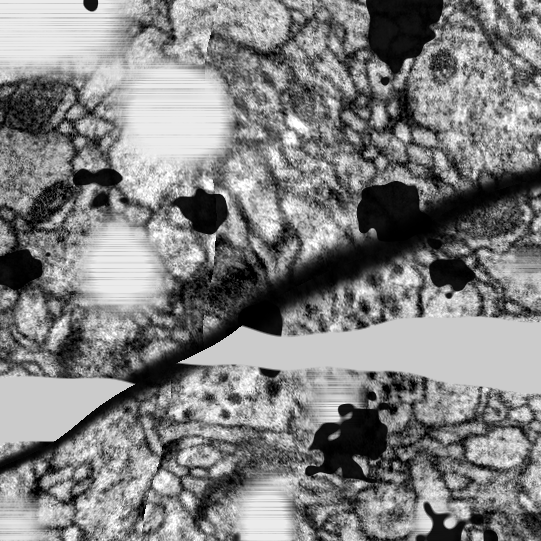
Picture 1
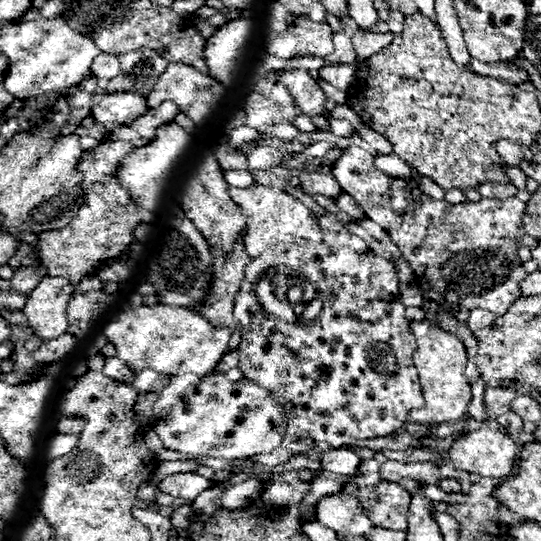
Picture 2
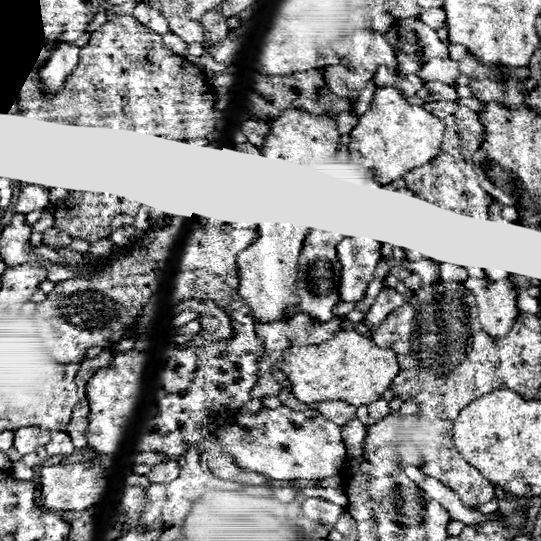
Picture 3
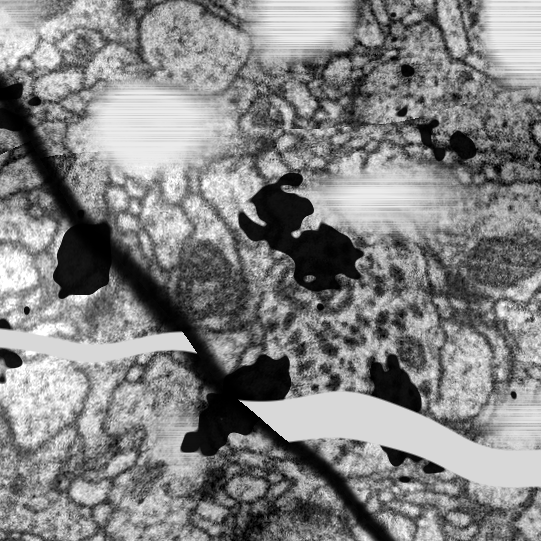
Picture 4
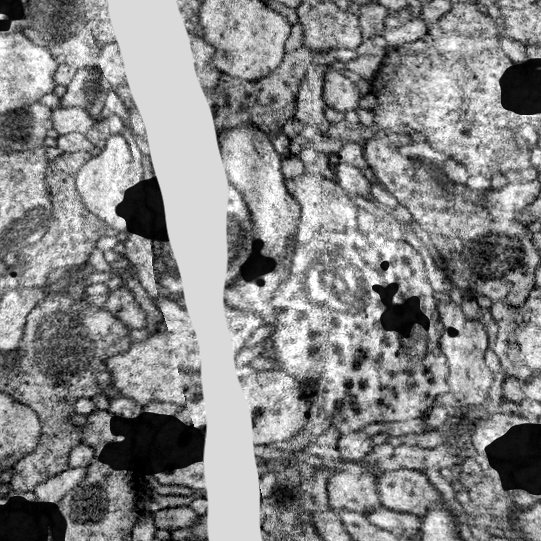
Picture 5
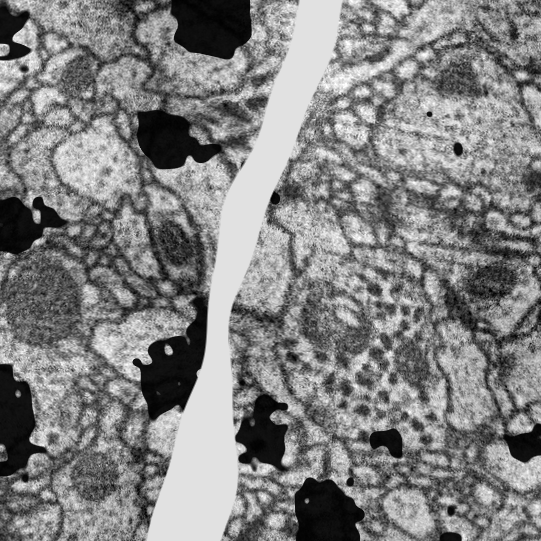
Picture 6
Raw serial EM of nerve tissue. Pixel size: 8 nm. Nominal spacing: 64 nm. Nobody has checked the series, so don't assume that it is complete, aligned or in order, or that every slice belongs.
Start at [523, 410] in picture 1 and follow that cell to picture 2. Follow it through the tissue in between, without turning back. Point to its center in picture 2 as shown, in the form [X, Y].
[513, 421]

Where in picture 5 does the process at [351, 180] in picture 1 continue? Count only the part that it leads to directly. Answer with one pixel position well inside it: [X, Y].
[351, 178]

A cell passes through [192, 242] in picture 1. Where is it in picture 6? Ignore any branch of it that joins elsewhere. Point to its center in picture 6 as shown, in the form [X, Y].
[132, 229]

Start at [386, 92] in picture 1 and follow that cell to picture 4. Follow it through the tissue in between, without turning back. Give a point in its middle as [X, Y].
[336, 74]

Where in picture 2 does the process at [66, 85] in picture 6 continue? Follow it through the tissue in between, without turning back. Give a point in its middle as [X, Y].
[140, 68]

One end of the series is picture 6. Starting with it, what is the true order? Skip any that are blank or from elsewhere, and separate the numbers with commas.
6, 3, 5, 2, 4, 1

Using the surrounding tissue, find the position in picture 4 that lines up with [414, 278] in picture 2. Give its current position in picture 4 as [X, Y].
[440, 269]

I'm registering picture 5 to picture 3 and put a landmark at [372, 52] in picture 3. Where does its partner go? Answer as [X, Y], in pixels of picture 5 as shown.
[112, 71]

